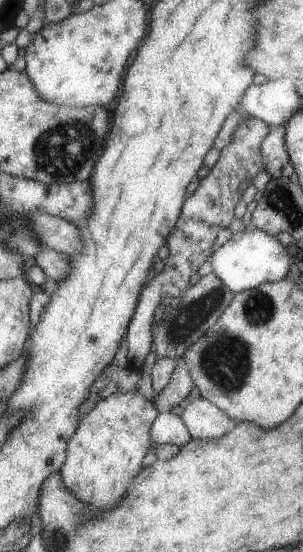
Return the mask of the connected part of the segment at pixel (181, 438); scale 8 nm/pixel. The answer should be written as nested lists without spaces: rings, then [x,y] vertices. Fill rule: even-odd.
[[[158,413],[150,426],[150,439],[155,445],[184,445],[191,436],[179,416],[172,413]]]

